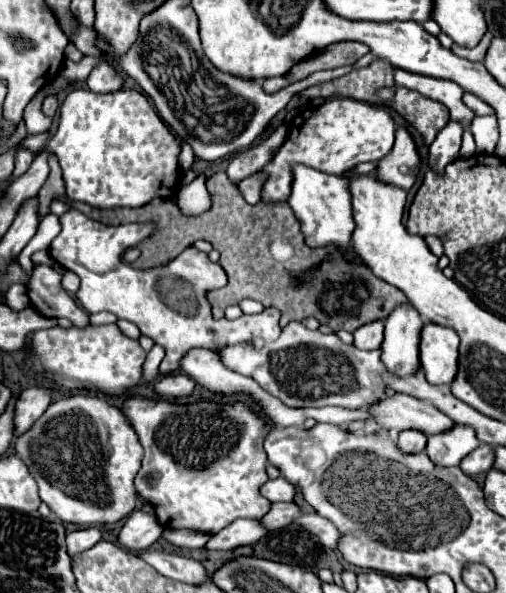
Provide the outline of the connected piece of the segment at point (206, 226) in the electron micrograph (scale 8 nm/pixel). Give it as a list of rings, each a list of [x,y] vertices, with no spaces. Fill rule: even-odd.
[[[226,173],[208,177],[206,185],[212,195],[212,209],[198,217],[182,215],[178,205],[166,199],[154,199],[150,205],[138,209],[94,209],[84,203],[74,203],[68,197],[60,197],[60,201],[68,201],[74,209],[90,215],[104,225],[154,221],[158,229],[142,245],[138,245],[142,255],[136,263],[132,263],[132,267],[156,267],[160,263],[168,263],[168,259],[174,259],[182,249],[190,245],[190,241],[210,241],[212,247],[220,251],[220,265],[228,273],[228,285],[208,295],[212,303],[212,315],[216,319],[224,317],[226,307],[238,305],[242,299],[254,299],[260,301],[264,307],[276,307],[280,311],[280,327],[286,327],[286,323],[294,319],[302,321],[306,317],[316,317],[320,325],[328,325],[334,331],[356,331],[366,323],[384,321],[398,305],[408,303],[406,295],[398,287],[376,277],[360,257],[350,261],[334,245],[316,249],[308,247],[304,243],[300,223],[294,217],[294,211],[290,211],[288,201],[258,201],[256,205],[248,205],[238,193],[236,185],[226,177]],[[276,237],[294,241],[296,257],[292,261],[278,263],[272,259],[268,247],[270,241]]]

